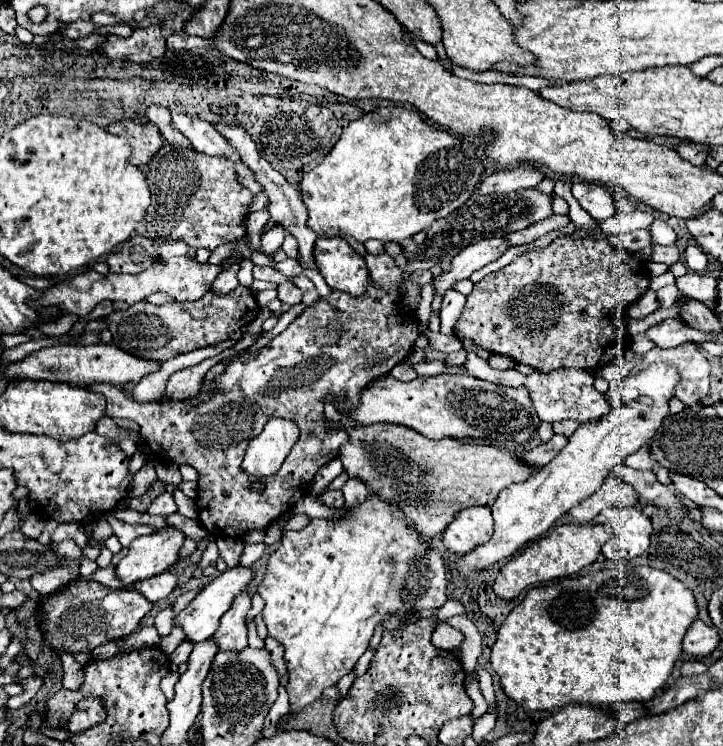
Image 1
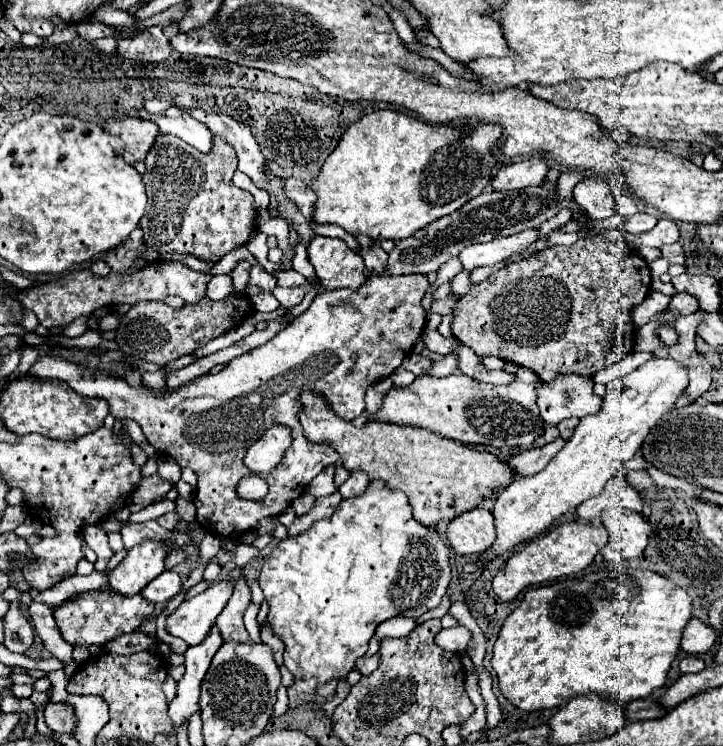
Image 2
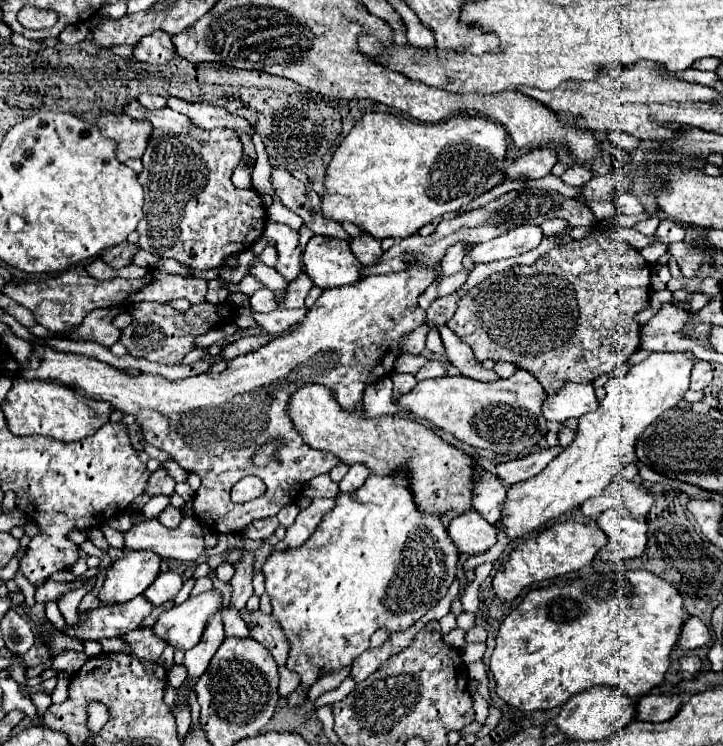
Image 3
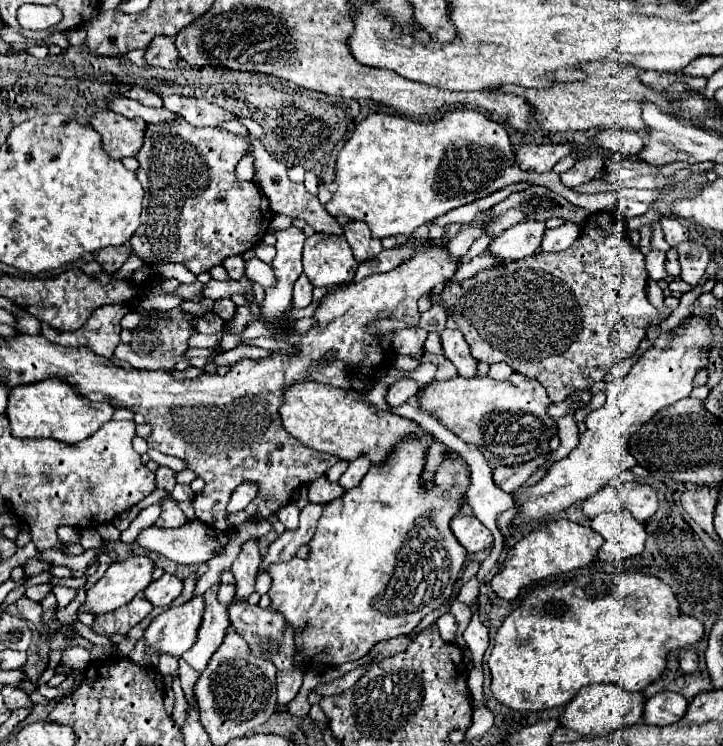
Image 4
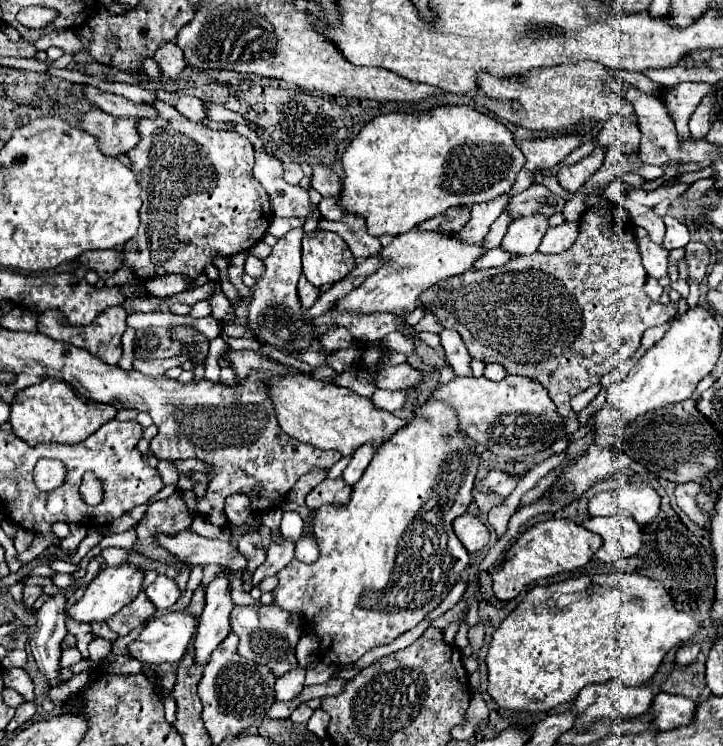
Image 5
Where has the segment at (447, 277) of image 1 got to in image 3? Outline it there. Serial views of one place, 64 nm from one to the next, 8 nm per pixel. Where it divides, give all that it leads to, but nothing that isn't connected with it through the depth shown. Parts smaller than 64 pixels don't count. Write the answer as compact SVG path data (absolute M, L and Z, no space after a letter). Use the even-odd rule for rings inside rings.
M538 226L514 228L512 232L508 232L504 236L498 236L484 244L476 244L470 250L470 258L474 264L494 262L494 260L502 260L502 258L514 258L522 252L536 248L540 244L540 240L542 240L542 230Z

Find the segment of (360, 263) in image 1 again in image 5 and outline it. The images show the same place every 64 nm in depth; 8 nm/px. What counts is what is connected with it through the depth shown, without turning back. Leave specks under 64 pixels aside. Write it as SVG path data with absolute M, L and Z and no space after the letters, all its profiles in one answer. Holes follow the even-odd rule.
M314 230L302 240L304 276L314 284L336 284L356 268L356 258L336 232Z

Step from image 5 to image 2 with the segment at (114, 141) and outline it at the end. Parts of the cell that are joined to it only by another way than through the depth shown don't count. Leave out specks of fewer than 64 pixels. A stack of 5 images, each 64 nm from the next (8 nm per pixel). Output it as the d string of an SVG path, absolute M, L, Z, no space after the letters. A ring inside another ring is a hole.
M110 118L104 122L104 130L124 140L124 160L128 164L144 162L158 136L158 126L140 118Z

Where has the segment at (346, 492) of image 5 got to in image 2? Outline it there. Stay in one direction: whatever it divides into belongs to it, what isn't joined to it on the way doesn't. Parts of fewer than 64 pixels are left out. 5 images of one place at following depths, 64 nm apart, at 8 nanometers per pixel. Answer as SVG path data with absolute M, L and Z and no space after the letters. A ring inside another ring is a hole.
M334 464L328 466L328 468L324 468L324 470L312 480L312 484L308 484L308 492L310 492L312 496L316 496L316 498L332 494L332 492L336 490L336 486L334 486L334 472L336 472L336 466L334 466Z

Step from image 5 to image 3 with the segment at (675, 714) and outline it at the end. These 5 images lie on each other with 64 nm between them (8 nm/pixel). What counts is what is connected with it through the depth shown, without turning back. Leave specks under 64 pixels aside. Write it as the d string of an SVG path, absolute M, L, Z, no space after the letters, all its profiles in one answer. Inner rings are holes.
M646 694L636 700L636 720L664 722L670 720L682 704L682 698L672 694Z

